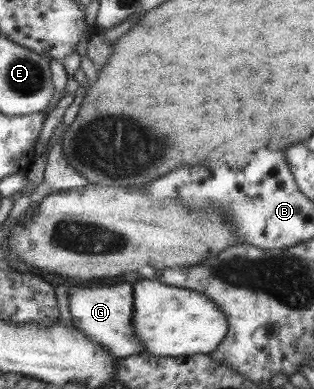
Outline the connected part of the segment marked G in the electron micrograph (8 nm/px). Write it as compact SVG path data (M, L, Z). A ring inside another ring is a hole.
M131 279L121 284L97 287L73 287L70 295L72 323L89 339L107 347L115 357L126 358L143 353L133 327L133 289Z

